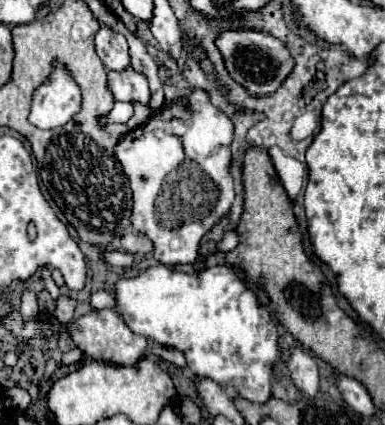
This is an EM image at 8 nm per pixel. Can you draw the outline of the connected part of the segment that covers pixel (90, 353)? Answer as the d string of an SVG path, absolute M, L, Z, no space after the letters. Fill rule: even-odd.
M59 296L56 301L55 317L63 322L73 344L91 360L111 360L117 364L137 364L147 348L147 338L135 334L125 326L117 310L89 312L81 318L74 318L75 301L67 296Z

